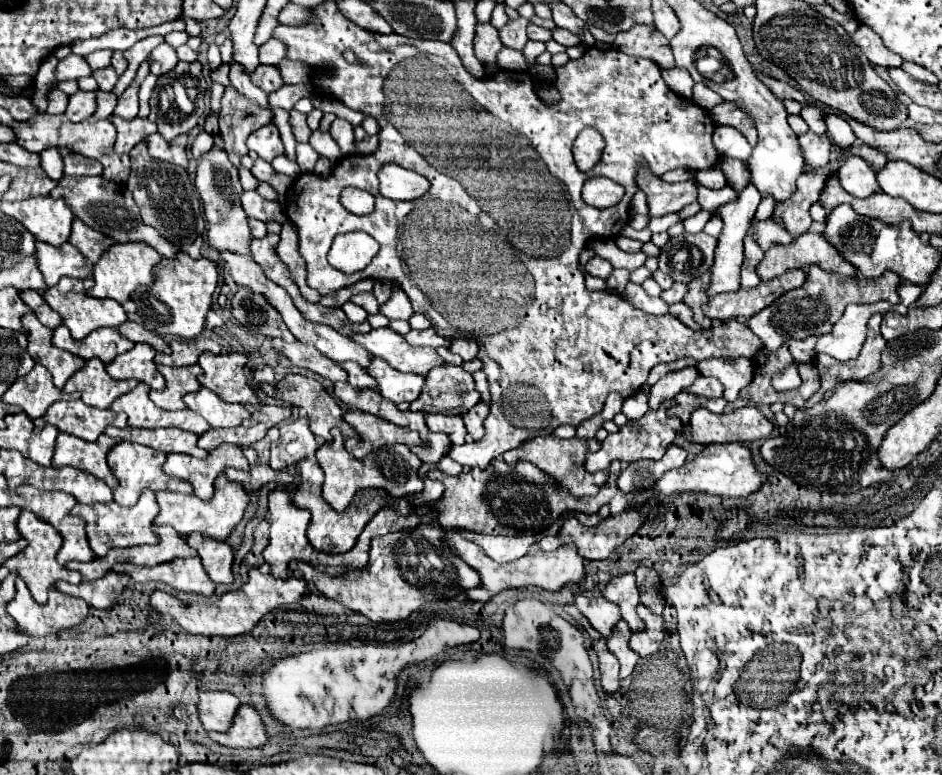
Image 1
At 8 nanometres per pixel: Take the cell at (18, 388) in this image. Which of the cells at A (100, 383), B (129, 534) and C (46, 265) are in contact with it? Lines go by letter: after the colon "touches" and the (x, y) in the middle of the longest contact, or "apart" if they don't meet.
A: touches (71, 391)
B: apart
C: apart

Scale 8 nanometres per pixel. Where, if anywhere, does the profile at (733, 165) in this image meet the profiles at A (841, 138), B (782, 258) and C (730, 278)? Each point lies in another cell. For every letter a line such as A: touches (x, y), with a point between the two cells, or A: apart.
A: apart
B: apart
C: touches (743, 187)

